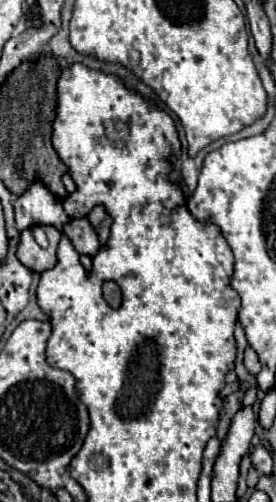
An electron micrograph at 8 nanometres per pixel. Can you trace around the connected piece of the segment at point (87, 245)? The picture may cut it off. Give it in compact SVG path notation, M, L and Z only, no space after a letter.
M73 218L73 220L69 220L69 224L65 224L61 232L71 238L73 246L75 246L75 250L79 254L85 254L85 256L97 254L97 250L99 250L99 236L97 236L95 228L91 226L91 222L87 218Z

